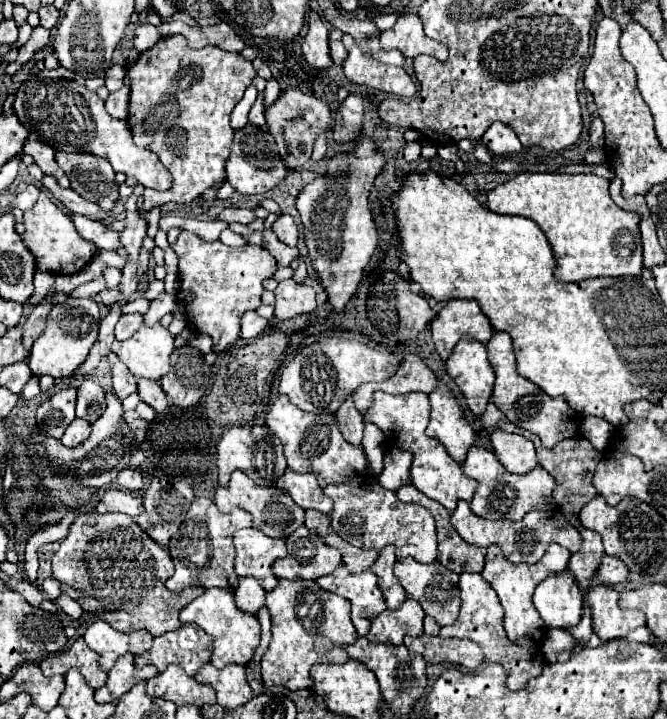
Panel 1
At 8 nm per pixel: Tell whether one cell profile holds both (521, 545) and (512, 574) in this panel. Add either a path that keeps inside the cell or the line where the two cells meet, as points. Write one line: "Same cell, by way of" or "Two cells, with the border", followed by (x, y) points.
Two cells, with the border (485, 550), (490, 545), (499, 545), (504, 557), (510, 563), (533, 565), (544, 557), (550, 545), (558, 544), (561, 546)

